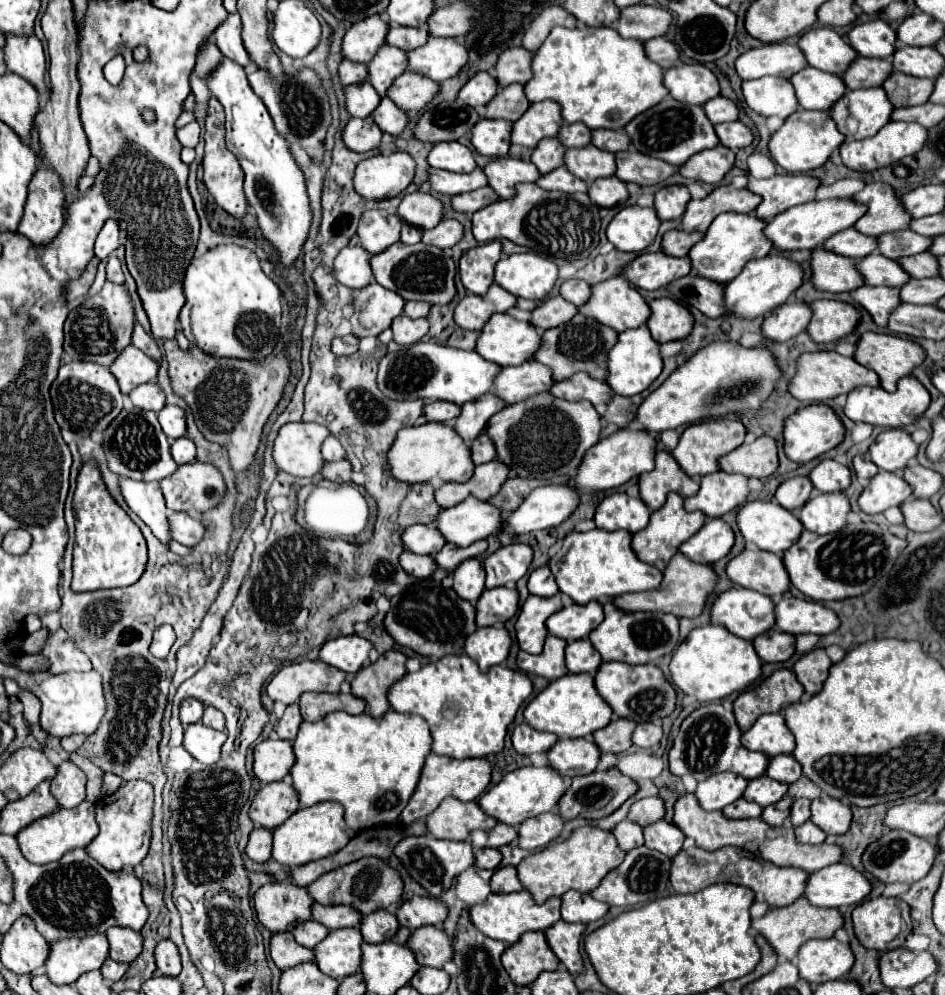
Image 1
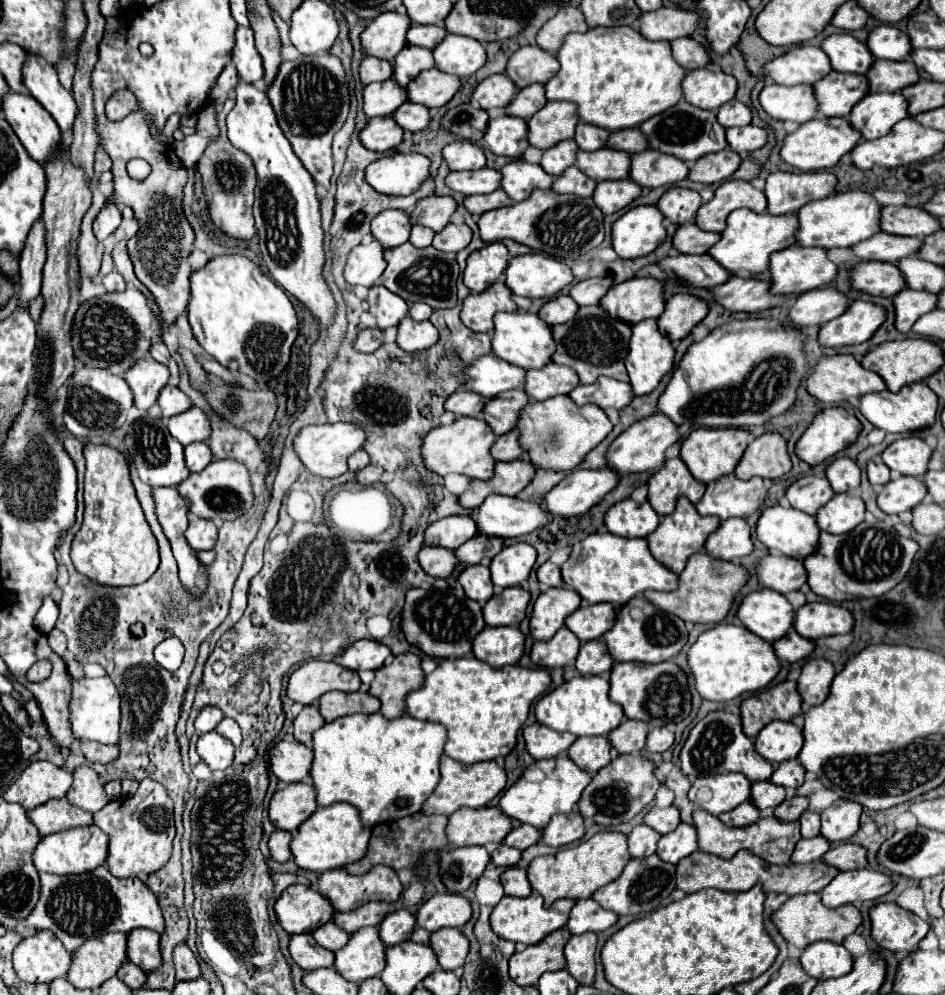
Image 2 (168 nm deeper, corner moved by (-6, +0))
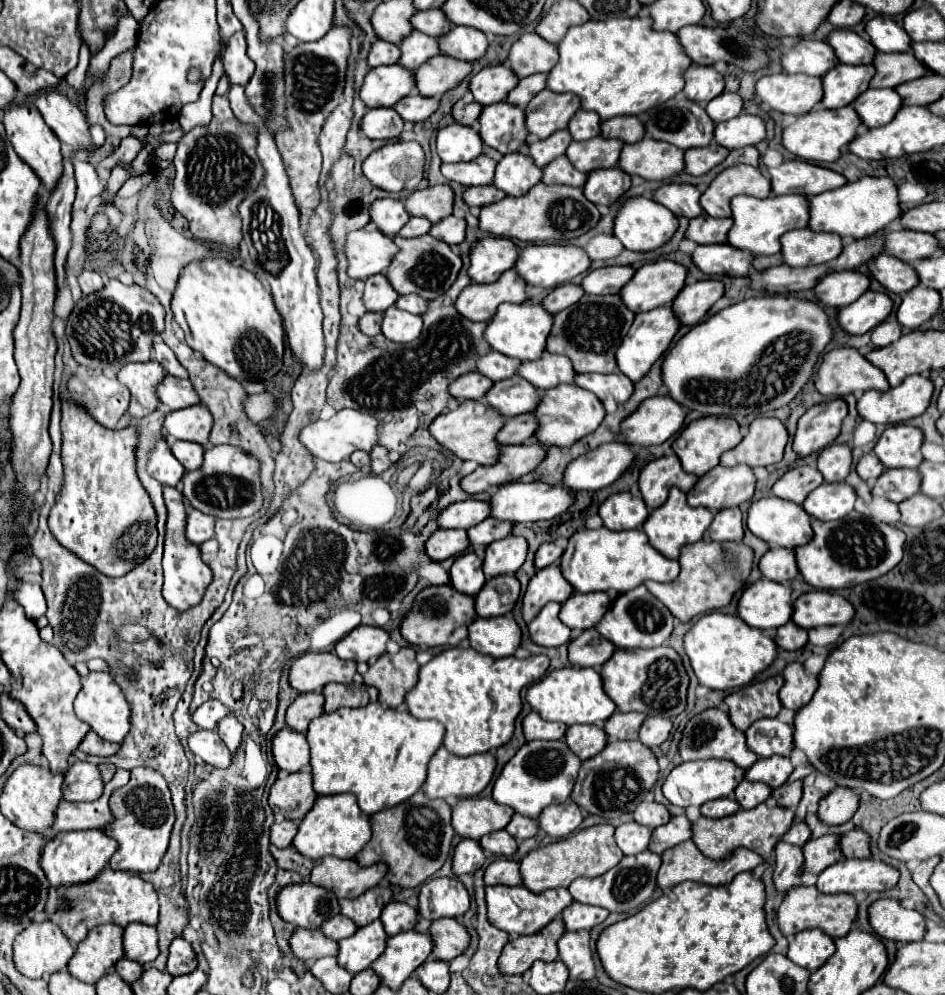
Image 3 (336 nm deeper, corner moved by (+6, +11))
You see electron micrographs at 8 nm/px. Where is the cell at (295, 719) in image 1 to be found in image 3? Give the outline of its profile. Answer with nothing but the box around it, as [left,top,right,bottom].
[286,693,324,733]

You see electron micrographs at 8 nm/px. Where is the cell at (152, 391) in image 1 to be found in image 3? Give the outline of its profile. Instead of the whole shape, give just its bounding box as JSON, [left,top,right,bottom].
[156,375,200,411]

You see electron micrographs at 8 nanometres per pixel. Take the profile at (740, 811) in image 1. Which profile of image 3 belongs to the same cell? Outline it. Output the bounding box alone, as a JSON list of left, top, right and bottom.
[700,799,740,819]

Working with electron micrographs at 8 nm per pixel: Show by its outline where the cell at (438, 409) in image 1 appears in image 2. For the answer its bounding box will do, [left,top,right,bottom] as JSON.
[444,390,488,418]

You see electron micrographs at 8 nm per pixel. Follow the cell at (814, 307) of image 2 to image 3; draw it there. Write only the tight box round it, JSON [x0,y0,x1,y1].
[814,271,870,307]

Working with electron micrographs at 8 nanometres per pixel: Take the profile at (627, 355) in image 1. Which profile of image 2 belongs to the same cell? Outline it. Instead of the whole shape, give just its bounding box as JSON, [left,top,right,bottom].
[626,318,674,396]

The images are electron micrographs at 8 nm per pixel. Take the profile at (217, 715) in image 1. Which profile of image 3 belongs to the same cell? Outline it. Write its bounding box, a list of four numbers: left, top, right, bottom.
[216,715,242,751]

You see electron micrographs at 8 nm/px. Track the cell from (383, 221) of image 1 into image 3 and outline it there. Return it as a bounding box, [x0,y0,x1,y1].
[370,199,410,237]

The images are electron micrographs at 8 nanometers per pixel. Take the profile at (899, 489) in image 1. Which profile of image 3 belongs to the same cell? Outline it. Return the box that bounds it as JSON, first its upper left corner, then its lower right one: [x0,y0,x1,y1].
[872,469,920,503]

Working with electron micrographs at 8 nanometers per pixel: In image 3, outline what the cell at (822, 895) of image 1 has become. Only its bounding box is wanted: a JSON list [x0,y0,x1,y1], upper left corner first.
[816,859,898,893]

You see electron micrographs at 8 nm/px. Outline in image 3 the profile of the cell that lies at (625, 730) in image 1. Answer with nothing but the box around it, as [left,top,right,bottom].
[604,711,644,739]

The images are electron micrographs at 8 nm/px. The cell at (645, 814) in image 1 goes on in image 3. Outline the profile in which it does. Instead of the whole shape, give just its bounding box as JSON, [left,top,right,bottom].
[634,801,670,829]

